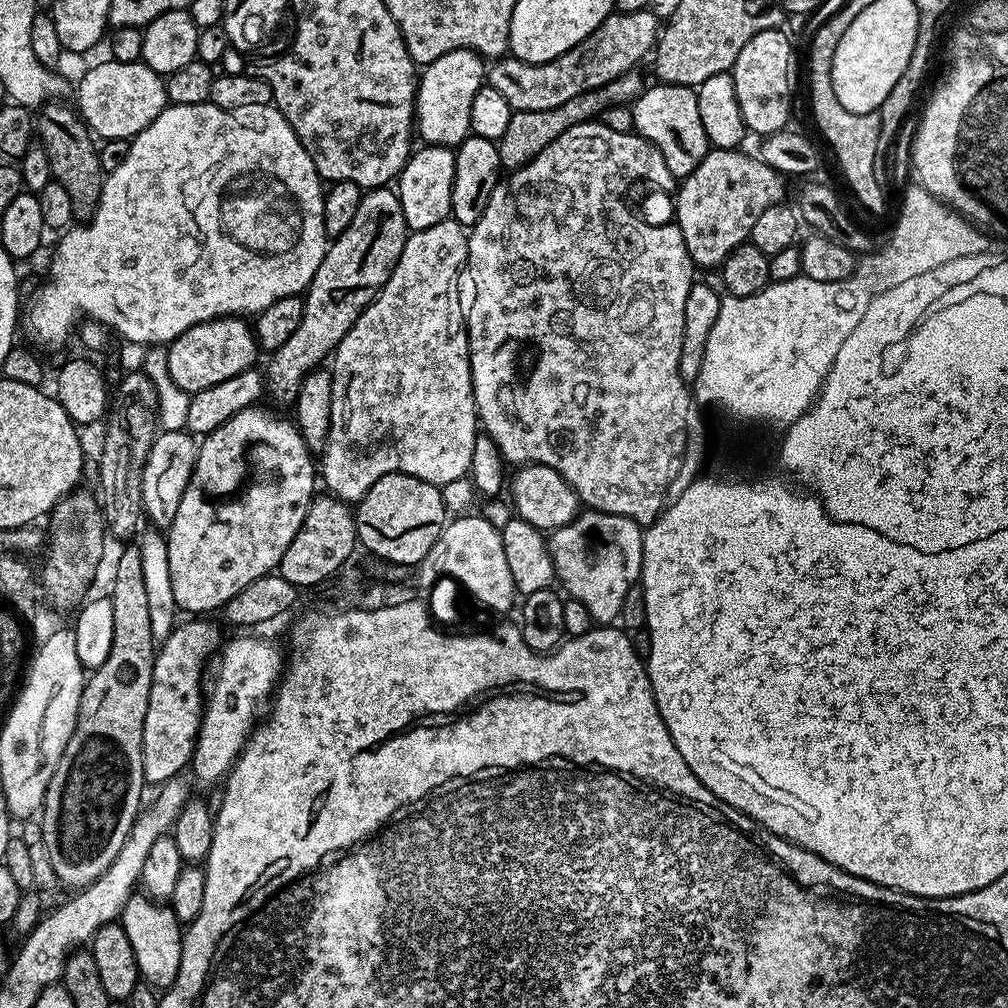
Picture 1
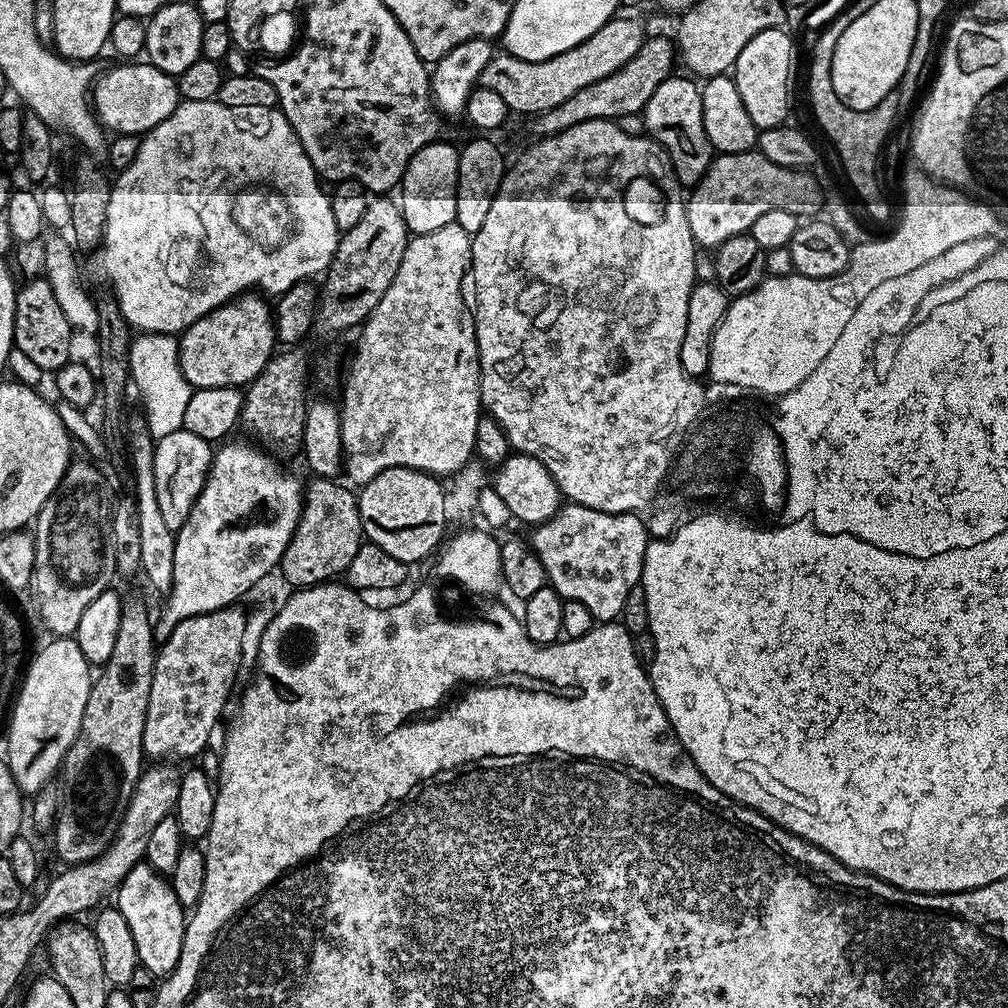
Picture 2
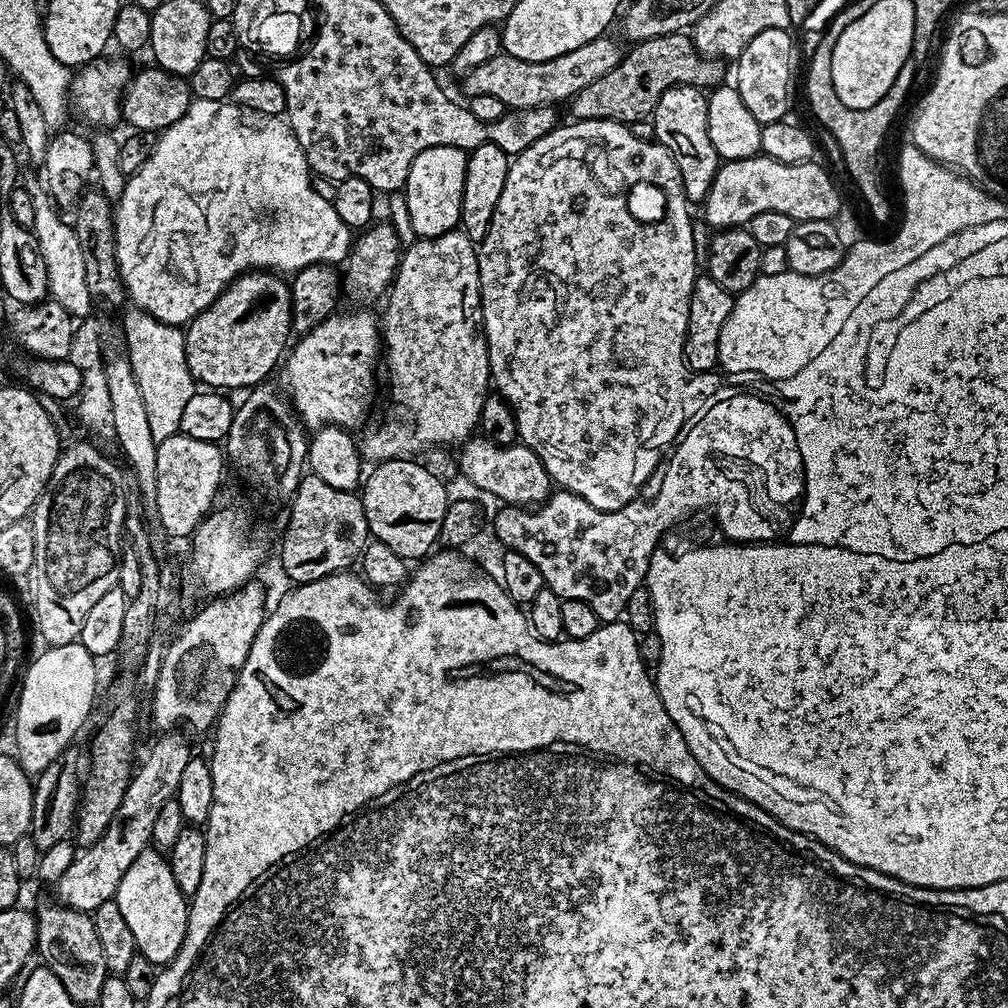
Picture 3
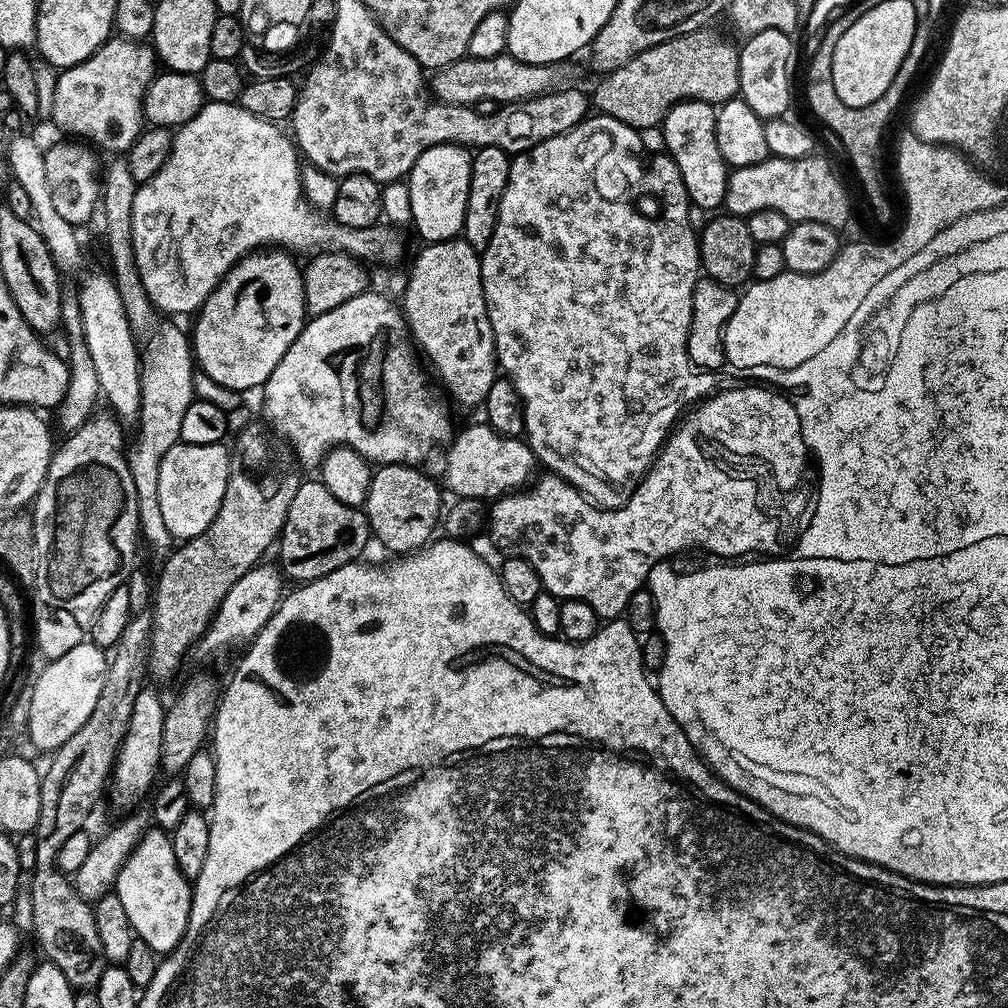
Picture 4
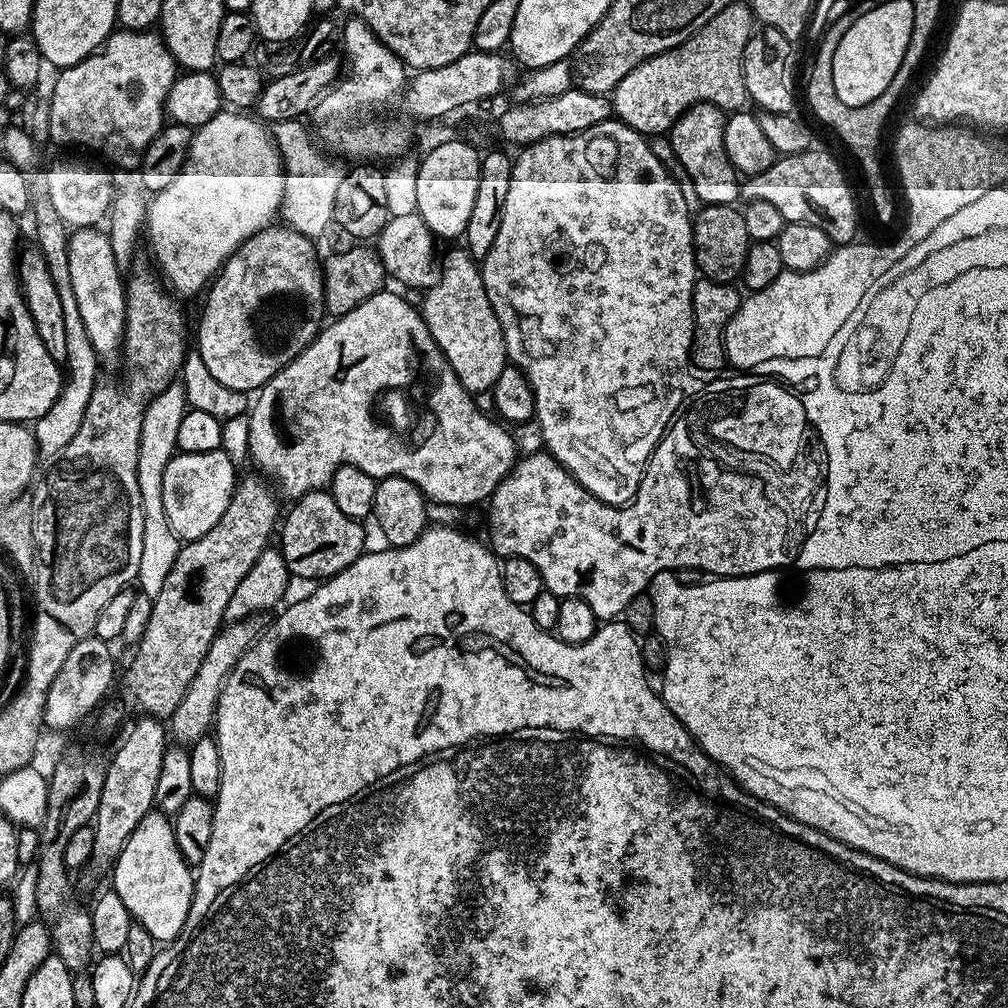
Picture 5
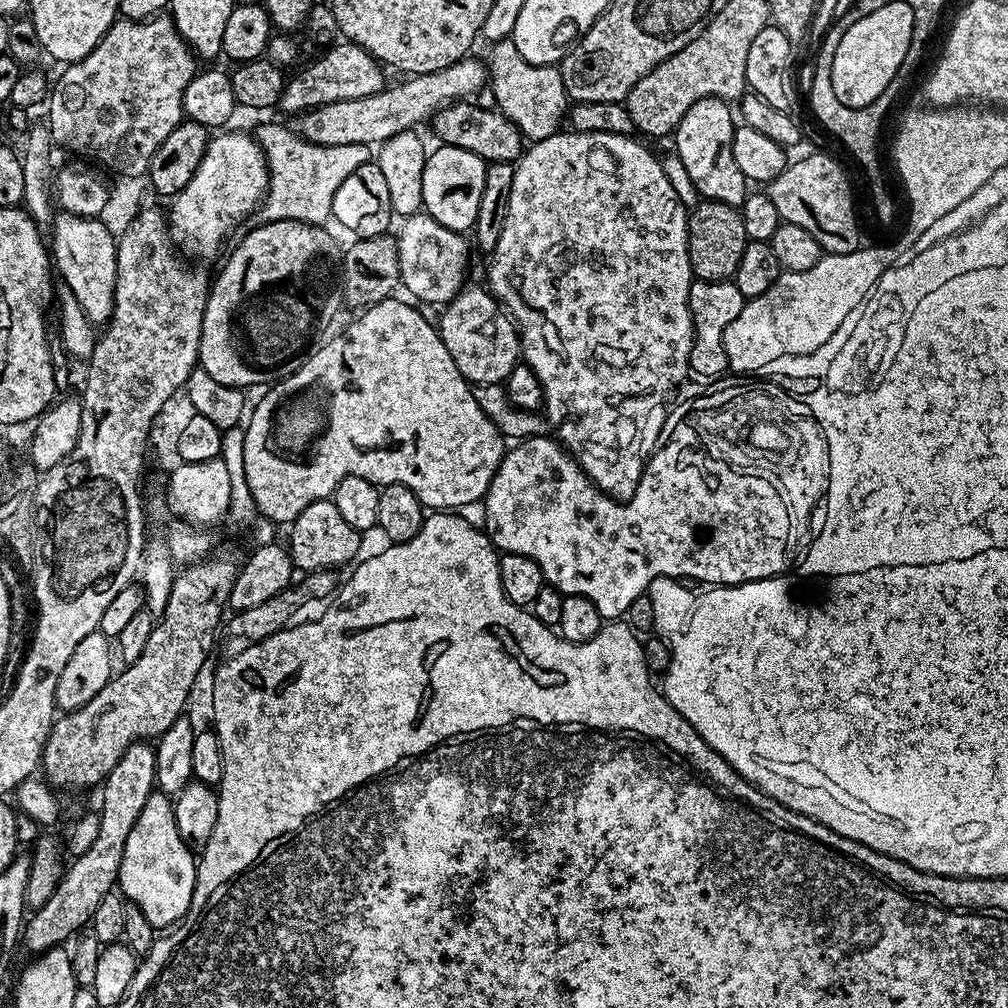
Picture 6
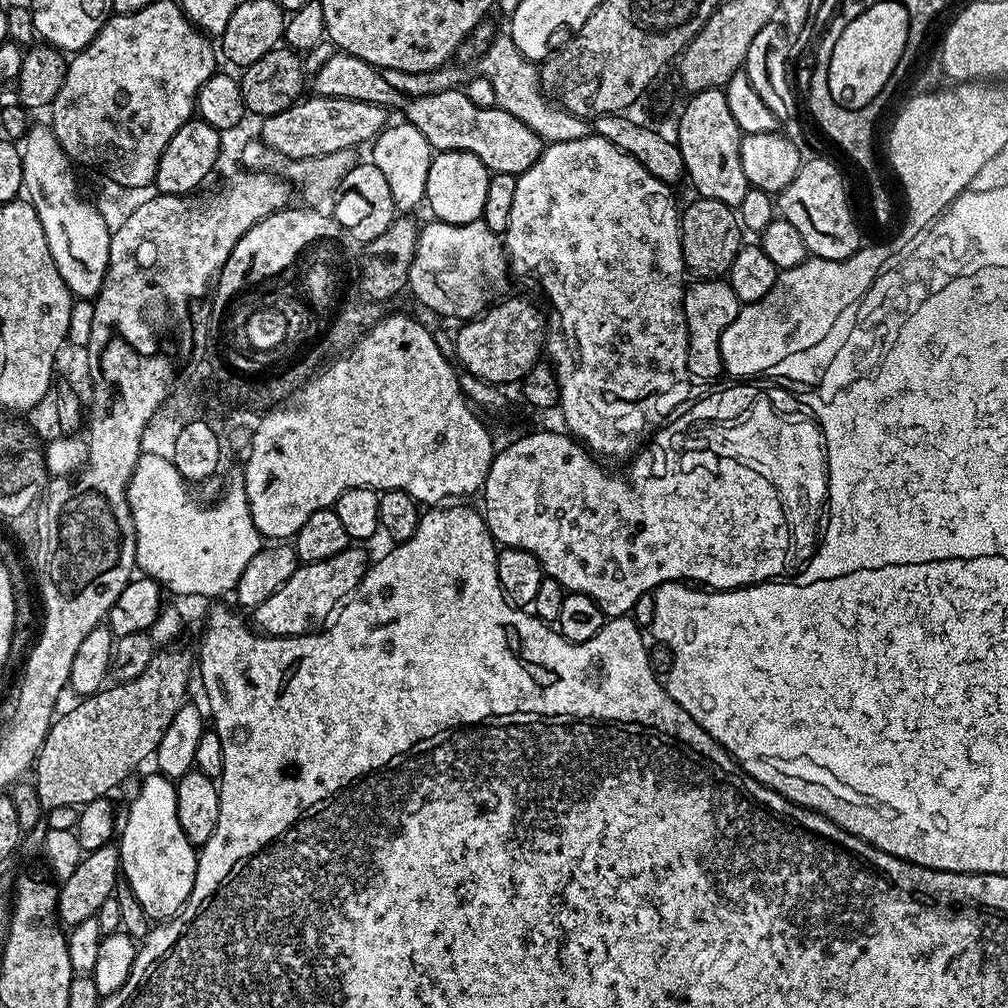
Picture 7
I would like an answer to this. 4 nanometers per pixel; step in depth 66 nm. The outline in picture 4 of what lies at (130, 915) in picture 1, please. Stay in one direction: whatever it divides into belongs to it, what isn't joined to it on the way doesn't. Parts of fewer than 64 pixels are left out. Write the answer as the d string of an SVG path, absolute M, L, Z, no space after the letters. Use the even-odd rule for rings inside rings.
M155 826L149 827L134 846L122 870L116 875L114 885L116 896L122 898L126 918L130 918L135 939L146 942L146 946L158 954L173 952L182 934L186 934L192 890L193 885L182 874L182 870L178 870L171 835Z

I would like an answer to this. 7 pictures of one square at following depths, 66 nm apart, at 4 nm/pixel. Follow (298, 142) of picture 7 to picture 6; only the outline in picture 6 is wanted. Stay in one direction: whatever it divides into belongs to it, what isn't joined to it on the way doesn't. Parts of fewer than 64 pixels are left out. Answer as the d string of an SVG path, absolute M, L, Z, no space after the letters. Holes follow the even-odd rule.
M469 54L464 59L446 66L446 70L434 70L430 74L422 74L405 79L405 84L396 84L385 87L384 91L374 94L370 98L350 98L346 102L330 102L321 108L313 108L299 117L294 124L295 131L311 143L321 144L324 147L343 146L347 143L364 143L371 146L380 146L385 140L400 131L415 129L429 118L434 117L441 108L454 104L457 101L467 101L476 95L489 83L488 65L483 59L475 60L475 55Z

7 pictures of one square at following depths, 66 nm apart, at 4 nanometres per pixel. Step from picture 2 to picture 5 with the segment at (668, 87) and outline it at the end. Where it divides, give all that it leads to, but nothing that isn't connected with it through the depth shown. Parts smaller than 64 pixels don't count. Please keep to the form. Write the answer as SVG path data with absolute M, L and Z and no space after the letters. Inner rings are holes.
M696 104L676 119L676 125L670 133L674 154L690 176L703 205L735 205L736 199L739 201L742 196L741 177L730 162L724 145L725 119L725 113L713 104Z

